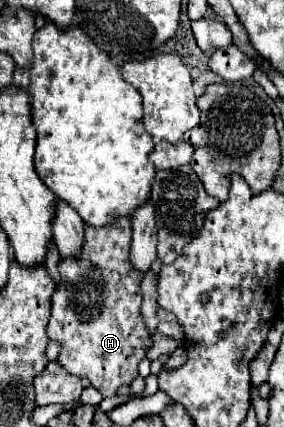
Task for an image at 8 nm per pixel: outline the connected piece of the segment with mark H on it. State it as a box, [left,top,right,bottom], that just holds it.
[48,218,152,396]

